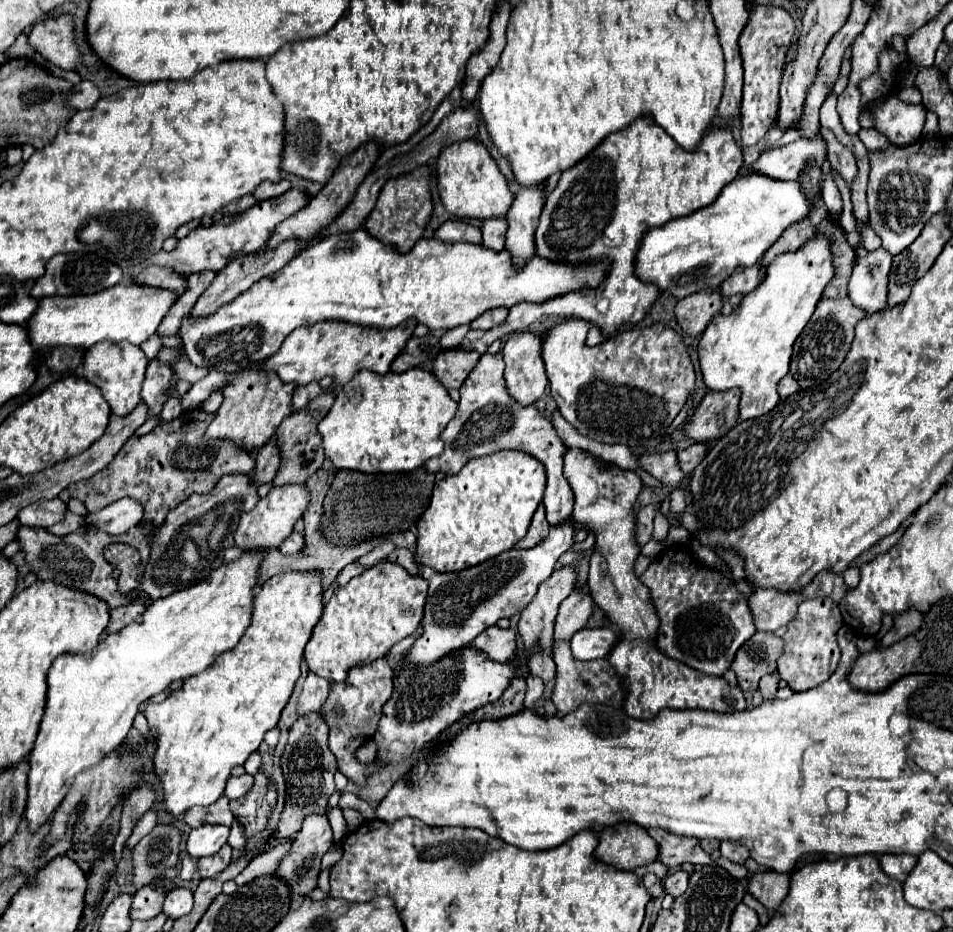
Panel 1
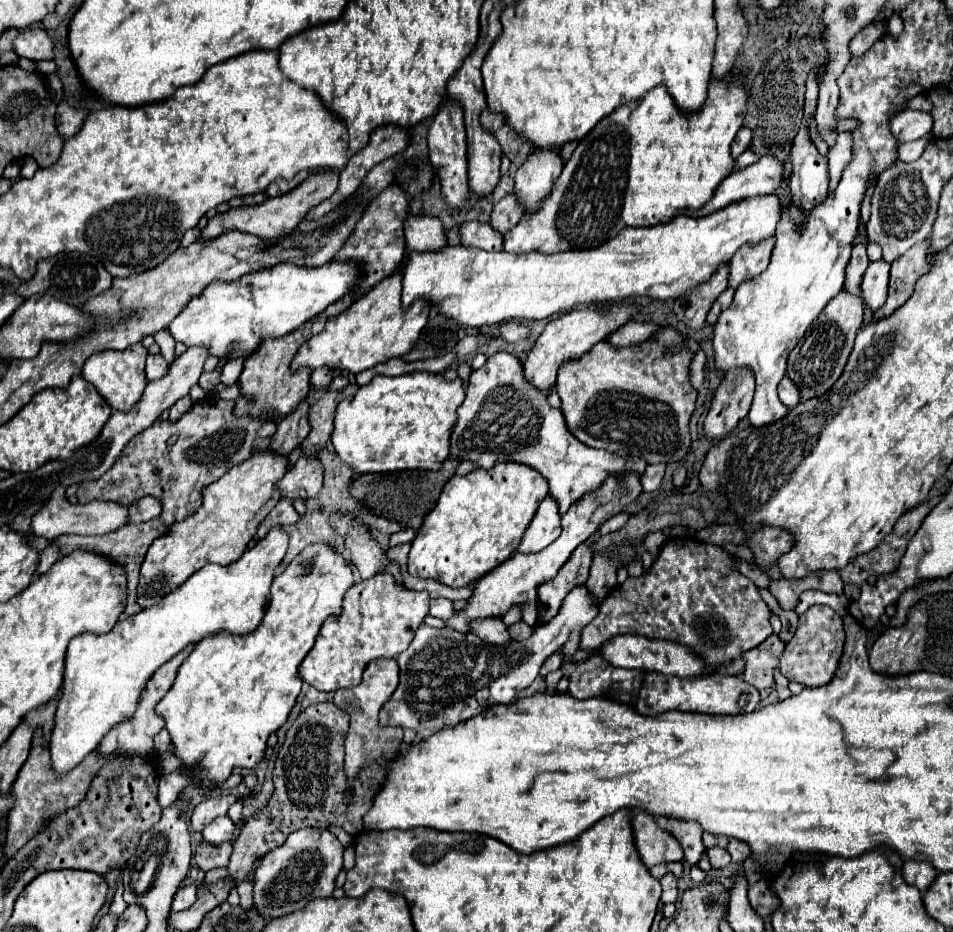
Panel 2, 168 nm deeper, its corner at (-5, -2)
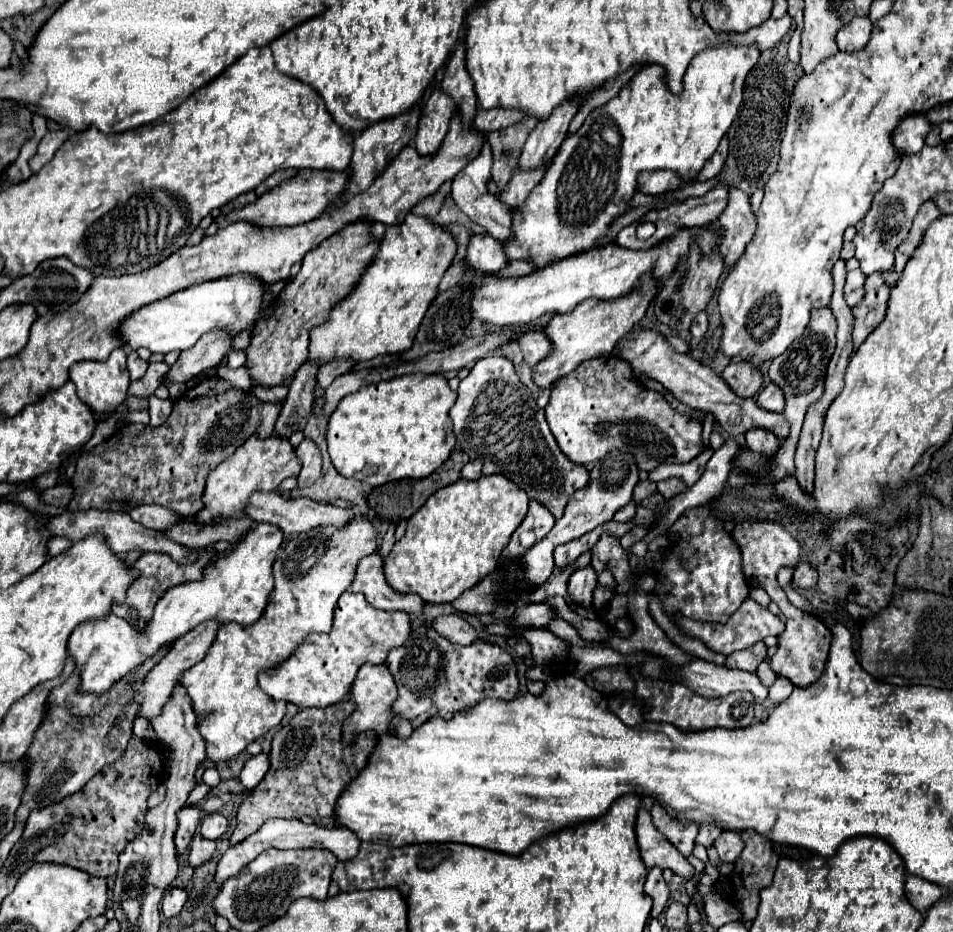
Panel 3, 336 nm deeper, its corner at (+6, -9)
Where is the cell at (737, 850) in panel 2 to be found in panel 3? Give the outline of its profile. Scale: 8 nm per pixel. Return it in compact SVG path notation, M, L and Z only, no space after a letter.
M725 830L717 840L715 840L715 848L719 852L721 862L735 862L743 850L743 840L739 832L733 830Z

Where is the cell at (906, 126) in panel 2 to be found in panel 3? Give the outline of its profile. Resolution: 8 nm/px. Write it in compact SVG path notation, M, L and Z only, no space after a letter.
M913 114L905 116L897 130L893 132L893 144L901 154L913 154L919 152L925 144L925 138L931 130L931 122L925 114Z

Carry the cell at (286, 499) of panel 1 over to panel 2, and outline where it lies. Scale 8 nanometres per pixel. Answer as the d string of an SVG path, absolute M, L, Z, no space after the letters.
M298 459L296 467L292 471L288 471L278 483L276 489L280 491L282 497L286 497L288 501L296 501L298 497L308 501L310 497L316 497L318 491L322 489L322 465L318 459L312 459L312 463L308 463L308 459Z

